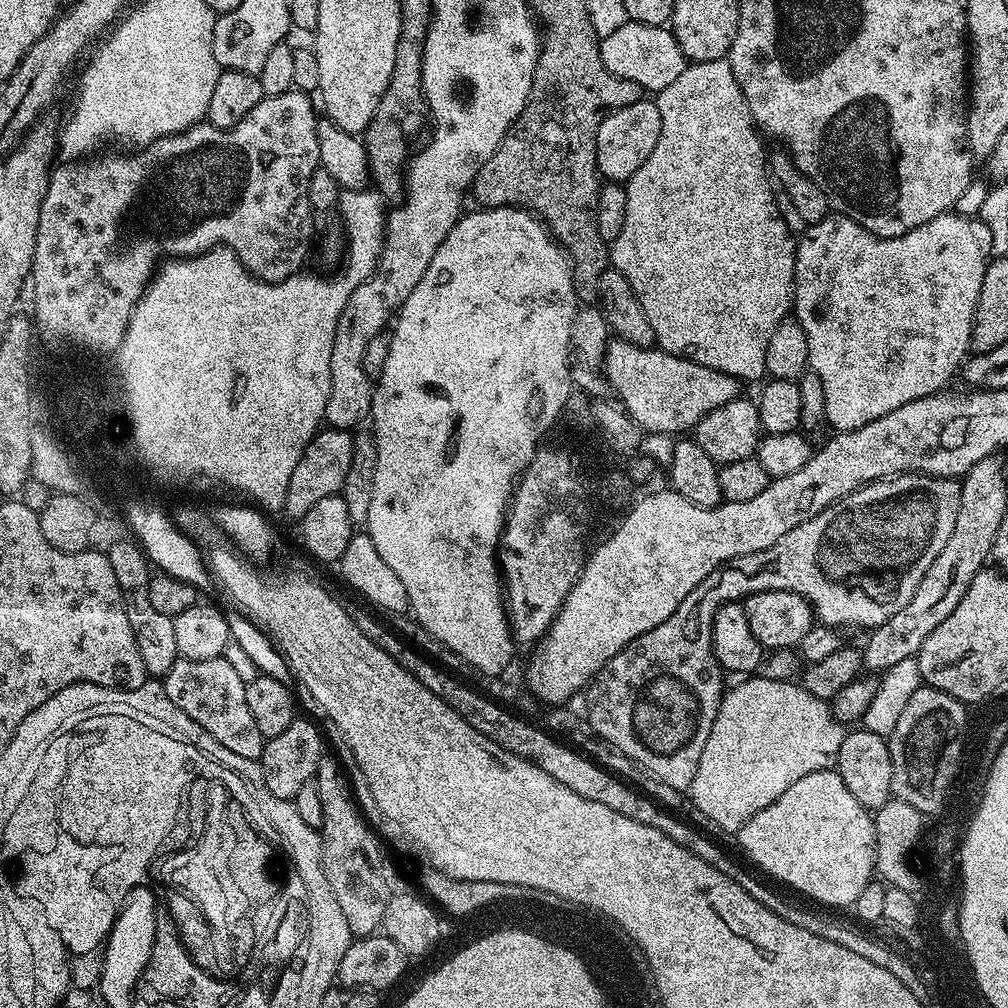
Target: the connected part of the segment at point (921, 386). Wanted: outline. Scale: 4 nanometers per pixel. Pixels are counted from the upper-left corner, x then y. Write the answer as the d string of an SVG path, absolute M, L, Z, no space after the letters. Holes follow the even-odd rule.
M949 210L943 216L936 216L930 222L918 226L901 236L875 236L870 230L858 226L848 216L830 214L822 222L807 225L799 233L796 240L796 261L794 274L799 280L799 295L794 300L794 319L800 324L809 343L809 358L807 367L818 378L822 378L822 391L826 393L826 414L824 419L827 427L836 432L849 432L858 430L858 426L866 426L866 422L874 422L874 418L882 418L882 414L890 414L890 410L898 410L898 406L906 406L906 402L914 402L918 398L933 396L941 391L944 384L952 375L961 371L962 365L969 355L972 347L971 330L978 306L979 290L982 287L983 274L990 257L992 256L992 243L990 230L975 215L959 216L959 211ZM812 272L825 272L832 280L838 283L833 286L832 292L812 292L808 283L812 280ZM860 284L864 284L865 292L860 292Z

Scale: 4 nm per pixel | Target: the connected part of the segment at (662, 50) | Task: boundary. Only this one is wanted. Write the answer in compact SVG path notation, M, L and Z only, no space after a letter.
M627 22L601 39L600 53L606 70L610 70L612 76L638 82L638 86L648 94L661 92L670 86L670 82L674 82L686 67L684 51L678 46L674 34L664 26Z

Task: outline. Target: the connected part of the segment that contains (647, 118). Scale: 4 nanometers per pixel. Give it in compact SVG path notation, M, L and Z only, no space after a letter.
M641 98L630 106L622 106L608 113L598 126L596 135L596 170L605 181L627 182L650 158L654 146L658 143L658 134L662 134L662 114L658 114L655 99Z

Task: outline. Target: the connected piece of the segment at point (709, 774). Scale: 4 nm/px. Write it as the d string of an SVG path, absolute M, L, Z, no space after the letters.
M759 674L741 680L744 680L741 684L736 684L733 688L731 685L720 701L720 709L714 718L714 726L710 730L710 738L706 738L706 750L702 750L702 758L698 762L698 774L694 774L694 782L690 789L693 806L710 823L717 824L722 831L732 832L732 834L739 833L741 826L750 818L754 818L754 814L758 814L758 810L766 810L766 806L770 806L770 802L782 798L782 794L786 794L786 790L790 790L790 786L794 786L794 782L798 782L798 778L806 778L806 774L835 769L838 750L842 746L846 731L845 725L833 715L833 709L825 701L814 698L814 694L807 692L799 683L792 680L772 681L770 678Z

